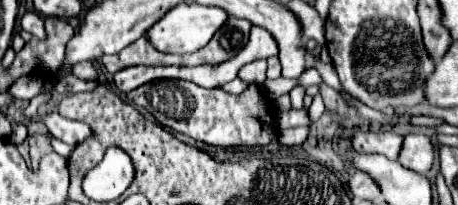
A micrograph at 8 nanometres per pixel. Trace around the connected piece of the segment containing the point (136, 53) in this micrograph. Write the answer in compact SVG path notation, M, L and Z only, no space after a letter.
M142 36L132 46L124 48L120 54L104 56L100 60L106 66L106 70L110 74L114 74L114 72L118 72L118 70L122 70L126 66L134 66L134 64L154 66L156 64L156 50L152 50L152 46L148 46L148 40L144 40L144 36Z

